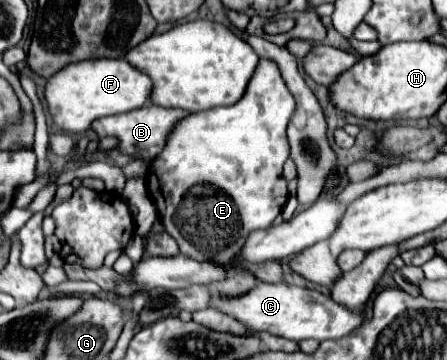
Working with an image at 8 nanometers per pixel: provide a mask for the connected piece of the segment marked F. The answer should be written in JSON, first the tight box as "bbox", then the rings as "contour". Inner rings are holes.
{"bbox":[44,59,152,133],"contour":[[[88,59],[88,63],[70,63],[68,67],[62,67],[56,75],[52,75],[44,87],[44,99],[46,99],[48,111],[50,111],[56,127],[60,131],[84,133],[94,119],[100,119],[106,115],[118,115],[118,113],[126,113],[126,111],[144,107],[148,103],[150,91],[152,91],[152,81],[148,81],[148,75],[136,71],[124,59]]]}

